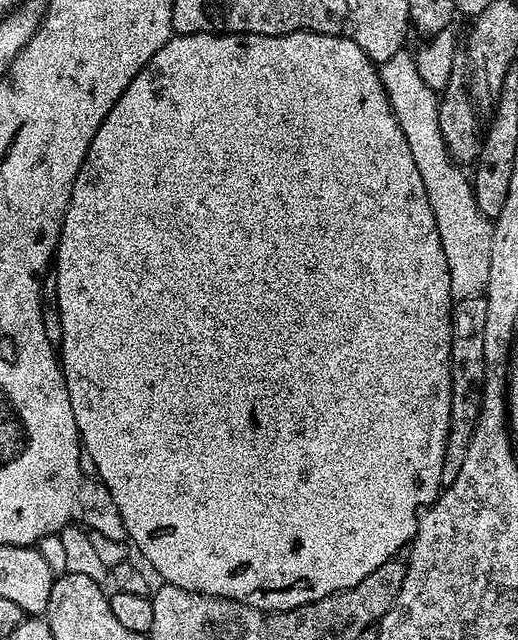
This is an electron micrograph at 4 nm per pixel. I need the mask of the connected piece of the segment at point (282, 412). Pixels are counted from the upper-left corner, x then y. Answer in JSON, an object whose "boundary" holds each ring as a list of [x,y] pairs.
{"boundary":[[[299,30],[299,31],[298,31],[298,32],[294,32],[294,33],[293,33],[293,34],[279,34],[279,35],[278,35],[278,36],[262,36],[262,35],[261,35],[261,34],[176,34],[176,35],[175,35],[175,36],[173,36],[173,37],[171,37],[171,38],[169,38],[169,39],[168,39],[168,43],[166,43],[166,45],[165,45],[165,46],[163,46],[163,47],[162,47],[162,48],[158,48],[158,52],[154,52],[154,56],[150,56],[150,60],[149,60],[149,61],[148,61],[148,62],[147,62],[147,63],[146,63],[146,64],[145,64],[145,66],[144,66],[144,67],[143,67],[143,68],[142,68],[142,72],[138,72],[138,76],[134,76],[134,80],[130,80],[130,84],[129,84],[129,85],[128,85],[128,87],[127,87],[127,88],[126,88],[126,92],[122,92],[122,96],[121,96],[121,97],[120,97],[120,99],[119,99],[119,100],[118,100],[118,104],[114,104],[114,108],[110,108],[110,112],[109,112],[109,113],[108,113],[108,115],[107,115],[107,116],[106,116],[106,120],[102,120],[102,124],[101,124],[101,125],[100,125],[100,127],[99,127],[99,128],[98,128],[98,132],[94,132],[94,140],[90,140],[90,148],[89,148],[89,149],[88,149],[88,151],[87,151],[87,152],[86,152],[86,160],[85,160],[85,161],[84,161],[84,163],[83,163],[83,164],[82,164],[82,168],[78,168],[78,176],[77,176],[77,177],[76,177],[76,179],[75,179],[75,180],[74,180],[74,188],[73,188],[73,189],[72,189],[72,191],[71,191],[71,192],[70,192],[70,201],[69,201],[69,202],[68,202],[68,207],[67,207],[67,208],[66,208],[66,216],[65,216],[65,217],[64,217],[64,223],[63,223],[63,224],[62,224],[62,228],[61,228],[61,229],[60,229],[60,242],[59,242],[59,243],[58,243],[58,245],[56,245],[56,257],[55,257],[55,259],[54,259],[54,273],[55,273],[55,275],[56,275],[56,291],[57,291],[57,292],[58,292],[58,308],[59,308],[59,309],[60,309],[60,319],[61,319],[61,320],[62,320],[62,340],[61,340],[61,341],[60,341],[60,345],[59,345],[59,347],[58,347],[58,357],[59,357],[59,359],[60,359],[60,367],[62,367],[62,369],[64,369],[64,379],[65,379],[65,380],[66,380],[66,392],[70,392],[70,408],[74,408],[74,424],[78,424],[78,432],[79,432],[79,433],[80,433],[80,444],[81,444],[81,447],[82,447],[82,450],[83,450],[83,453],[85,453],[85,454],[88,454],[88,455],[89,455],[89,456],[90,456],[90,460],[91,460],[91,461],[92,461],[92,463],[93,463],[93,464],[94,464],[94,468],[95,468],[95,469],[96,469],[96,472],[95,472],[95,477],[96,477],[96,478],[97,478],[97,479],[99,479],[99,481],[101,481],[101,482],[103,482],[103,483],[104,483],[104,486],[105,486],[105,487],[106,487],[106,488],[107,488],[107,490],[108,490],[108,491],[109,491],[109,492],[110,492],[110,496],[111,496],[111,497],[112,497],[112,499],[113,499],[113,500],[114,500],[114,504],[118,504],[118,512],[119,512],[119,513],[120,513],[120,515],[121,515],[121,516],[122,516],[122,524],[123,524],[123,525],[124,525],[124,532],[125,532],[125,535],[127,535],[127,537],[128,537],[128,538],[129,538],[129,539],[130,539],[130,538],[131,538],[131,537],[132,537],[132,542],[133,542],[133,544],[134,544],[134,545],[136,545],[136,550],[137,550],[137,552],[138,552],[138,553],[140,553],[140,554],[141,554],[141,556],[142,556],[142,557],[144,557],[144,558],[145,558],[145,560],[146,560],[146,561],[148,561],[148,562],[149,562],[149,564],[150,564],[150,565],[152,565],[152,566],[153,566],[153,568],[154,568],[154,569],[156,569],[156,574],[157,574],[157,576],[158,576],[158,577],[160,577],[160,580],[163,580],[163,581],[164,581],[164,582],[165,582],[165,583],[167,583],[167,585],[170,585],[170,586],[177,586],[177,587],[178,587],[178,588],[182,588],[182,589],[183,589],[183,590],[189,590],[189,591],[190,591],[190,592],[194,592],[194,593],[195,593],[195,594],[209,594],[209,595],[210,595],[210,597],[212,597],[212,598],[229,598],[229,599],[230,599],[230,600],[234,600],[234,601],[235,601],[235,602],[241,602],[241,603],[242,603],[242,604],[250,604],[250,605],[251,605],[251,606],[253,606],[253,607],[254,607],[254,608],[255,608],[255,610],[263,610],[263,611],[265,611],[265,612],[275,612],[275,611],[278,611],[278,610],[293,610],[293,609],[294,609],[294,608],[298,608],[298,607],[299,607],[299,606],[301,606],[301,605],[302,605],[302,604],[310,604],[310,603],[311,603],[311,602],[313,602],[313,601],[314,601],[314,600],[322,600],[322,596],[330,596],[330,595],[331,595],[331,594],[333,594],[333,593],[334,593],[334,592],[338,592],[338,591],[339,591],[339,590],[345,590],[345,589],[346,589],[346,588],[354,588],[354,584],[358,584],[358,580],[366,580],[366,576],[370,576],[370,572],[374,572],[374,568],[379,568],[379,566],[380,566],[380,565],[382,565],[382,564],[386,564],[386,560],[390,560],[390,559],[391,559],[391,558],[395,558],[395,557],[396,557],[396,553],[397,553],[397,552],[399,552],[399,550],[402,550],[402,549],[405,549],[405,547],[407,547],[407,546],[408,546],[408,545],[409,545],[409,543],[411,543],[411,541],[412,541],[412,539],[413,539],[413,538],[415,538],[415,537],[416,537],[416,529],[417,529],[417,528],[418,528],[418,524],[419,524],[419,523],[420,523],[420,516],[421,516],[421,513],[422,513],[422,511],[423,511],[423,510],[424,510],[424,509],[425,509],[425,508],[427,508],[427,507],[429,507],[429,506],[431,506],[431,505],[432,505],[432,503],[433,503],[433,502],[435,502],[435,501],[436,501],[436,499],[437,499],[437,498],[439,498],[439,497],[440,497],[440,495],[441,495],[441,493],[442,493],[442,487],[441,487],[441,485],[440,485],[440,481],[441,481],[441,480],[442,480],[442,464],[443,464],[443,463],[444,463],[444,453],[445,453],[445,452],[446,452],[446,436],[447,436],[447,435],[448,435],[448,425],[449,425],[449,424],[450,424],[450,344],[451,344],[451,343],[452,343],[452,308],[453,308],[453,305],[454,305],[454,303],[453,303],[453,300],[452,300],[452,293],[451,293],[451,292],[450,292],[450,268],[446,268],[446,252],[442,252],[442,240],[440,240],[440,239],[439,239],[439,238],[438,238],[438,224],[434,224],[434,211],[432,211],[432,210],[431,210],[431,209],[430,209],[430,200],[429,200],[429,199],[428,199],[428,197],[427,197],[427,196],[426,196],[426,187],[425,187],[425,186],[424,186],[424,185],[422,185],[422,175],[420,175],[420,173],[419,173],[419,172],[418,172],[418,168],[417,168],[417,167],[416,167],[416,166],[415,166],[415,165],[414,165],[414,156],[410,156],[410,144],[406,144],[406,136],[405,136],[405,135],[404,135],[404,133],[403,133],[403,132],[402,132],[402,128],[401,128],[401,127],[400,127],[400,125],[399,125],[399,124],[398,124],[398,120],[397,120],[397,119],[396,119],[396,117],[395,117],[395,116],[394,116],[394,112],[393,112],[393,111],[392,111],[392,105],[391,105],[391,104],[390,104],[390,100],[389,100],[389,99],[388,99],[388,97],[387,97],[387,96],[386,96],[386,92],[385,92],[385,91],[384,91],[384,85],[383,85],[383,84],[382,84],[382,80],[381,80],[381,79],[380,79],[380,71],[379,71],[379,69],[378,69],[378,66],[377,66],[377,63],[374,63],[374,62],[371,62],[371,61],[370,61],[370,59],[369,59],[369,58],[368,58],[368,57],[367,57],[367,56],[366,56],[366,52],[362,52],[362,48],[358,48],[358,44],[354,44],[354,40],[346,40],[346,39],[345,39],[345,38],[339,38],[339,37],[338,37],[338,36],[326,36],[326,35],[325,35],[325,34],[315,34],[315,33],[314,33],[314,32],[310,32],[310,31],[309,31],[309,30]]]}

